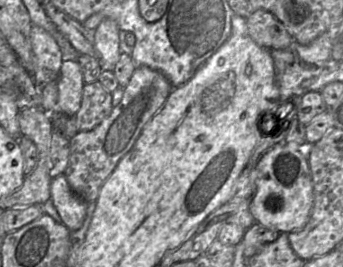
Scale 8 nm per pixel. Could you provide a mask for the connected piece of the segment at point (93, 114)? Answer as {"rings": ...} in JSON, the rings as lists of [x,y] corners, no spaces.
{"rings":[[[98,80],[85,83],[81,107],[75,115],[78,130],[92,130],[111,114],[113,108],[112,94]]]}

